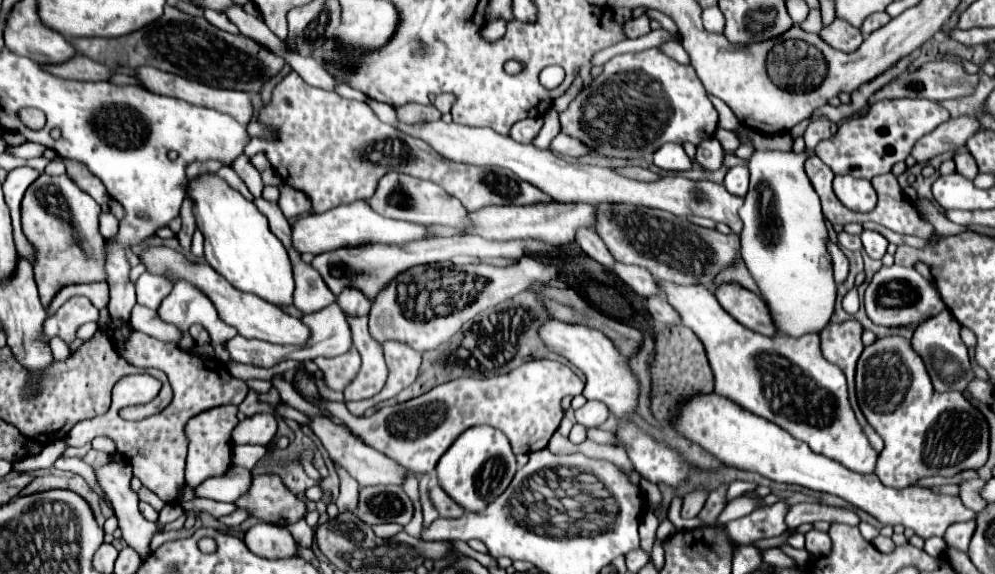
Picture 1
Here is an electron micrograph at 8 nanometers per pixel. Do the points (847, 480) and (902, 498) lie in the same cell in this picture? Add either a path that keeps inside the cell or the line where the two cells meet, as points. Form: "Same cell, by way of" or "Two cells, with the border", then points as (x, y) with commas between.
Same cell, by way of (873, 497)

